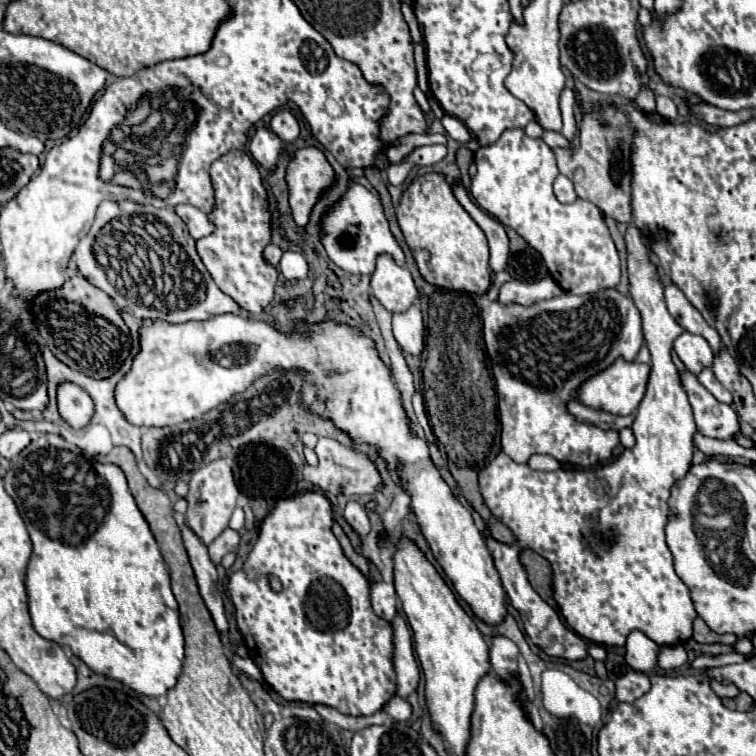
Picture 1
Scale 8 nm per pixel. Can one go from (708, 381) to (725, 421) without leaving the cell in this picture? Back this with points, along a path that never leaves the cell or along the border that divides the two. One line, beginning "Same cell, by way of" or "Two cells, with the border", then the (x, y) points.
Two cells, with the border (697, 375), (698, 382), (716, 400), (732, 405)

